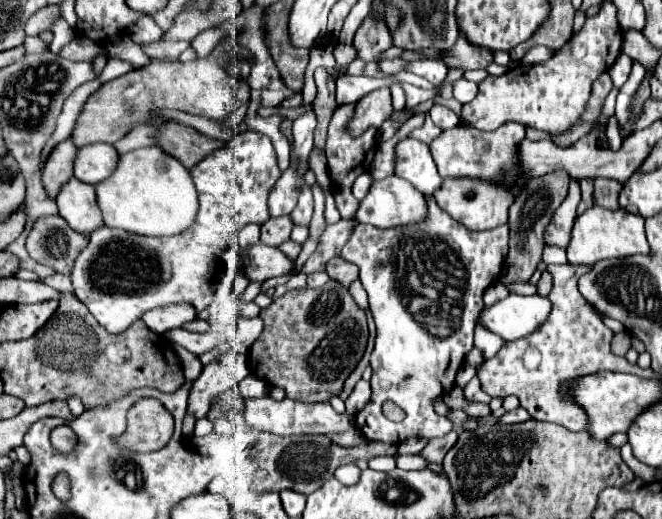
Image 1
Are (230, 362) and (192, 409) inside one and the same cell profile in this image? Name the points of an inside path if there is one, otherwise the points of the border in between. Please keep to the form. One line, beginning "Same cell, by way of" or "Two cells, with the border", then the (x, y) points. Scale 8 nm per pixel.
Same cell, by way of (227, 369), (211, 385)

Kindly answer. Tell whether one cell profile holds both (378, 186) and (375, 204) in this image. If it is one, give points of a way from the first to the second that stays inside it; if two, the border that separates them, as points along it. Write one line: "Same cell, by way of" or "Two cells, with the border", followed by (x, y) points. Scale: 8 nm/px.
Same cell, by way of (378, 196)

